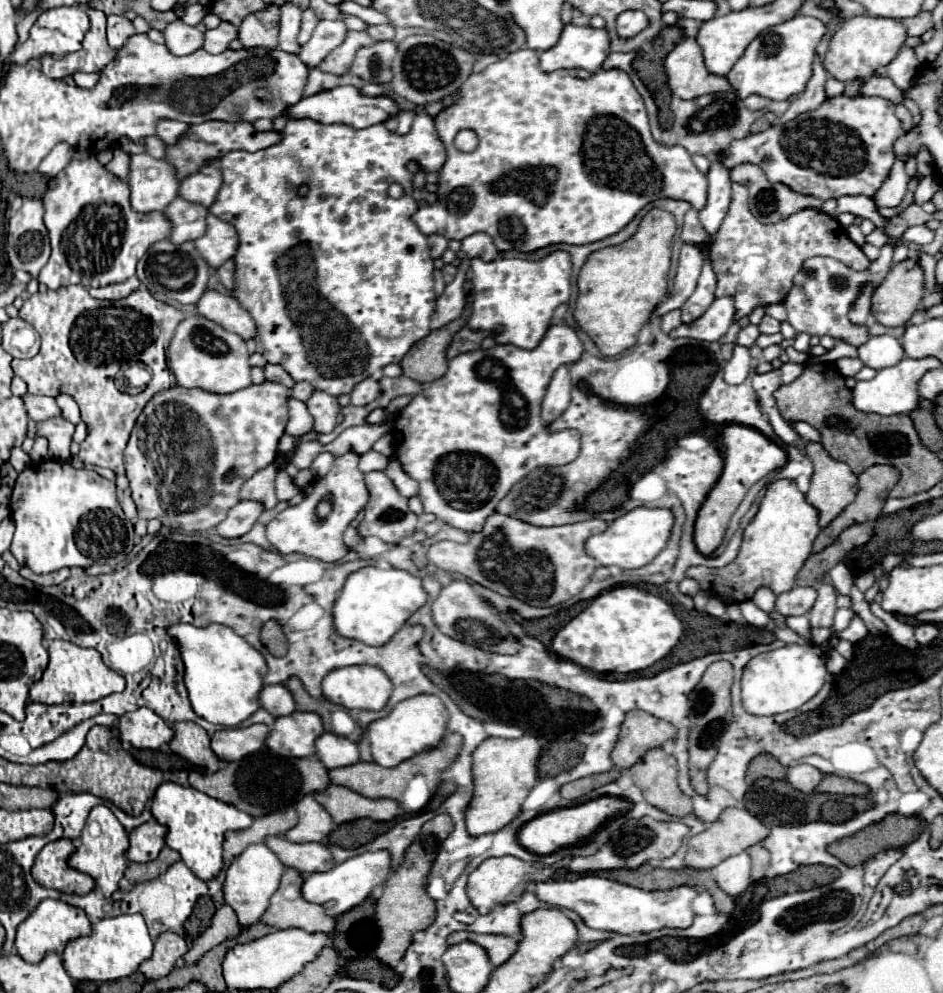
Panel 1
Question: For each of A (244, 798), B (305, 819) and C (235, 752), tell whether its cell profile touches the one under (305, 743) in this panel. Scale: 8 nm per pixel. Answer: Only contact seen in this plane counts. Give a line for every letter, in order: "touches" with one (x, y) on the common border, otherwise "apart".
A: touches (285, 756)
B: apart
C: touches (267, 736)

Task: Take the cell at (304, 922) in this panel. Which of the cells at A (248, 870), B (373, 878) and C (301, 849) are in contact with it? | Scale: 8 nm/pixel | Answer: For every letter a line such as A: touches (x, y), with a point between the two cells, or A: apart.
A: touches (272, 895)
B: touches (316, 904)
C: touches (296, 869)

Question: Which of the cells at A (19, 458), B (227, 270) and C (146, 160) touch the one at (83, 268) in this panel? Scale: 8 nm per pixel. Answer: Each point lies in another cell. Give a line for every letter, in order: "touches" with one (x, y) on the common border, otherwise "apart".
A: apart
B: apart
C: touches (131, 204)

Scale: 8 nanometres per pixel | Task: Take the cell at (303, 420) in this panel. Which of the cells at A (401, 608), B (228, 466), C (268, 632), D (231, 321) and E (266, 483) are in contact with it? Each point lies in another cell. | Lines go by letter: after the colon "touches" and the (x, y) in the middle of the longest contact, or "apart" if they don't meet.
A: apart
B: touches (287, 413)
C: apart
D: apart
E: apart

